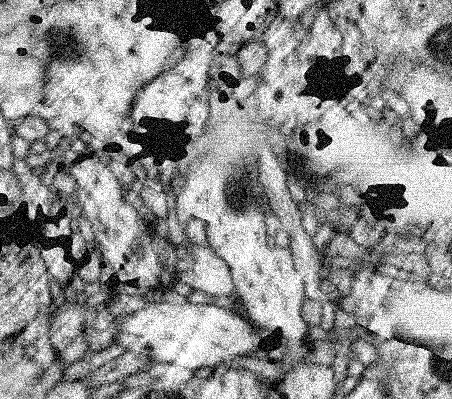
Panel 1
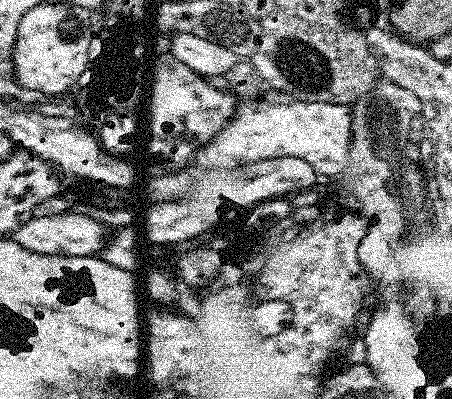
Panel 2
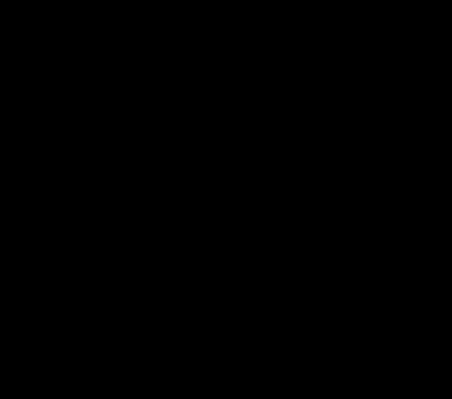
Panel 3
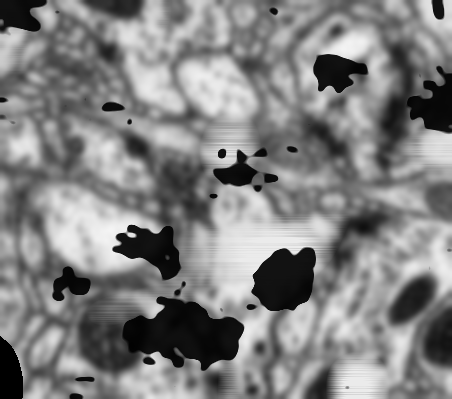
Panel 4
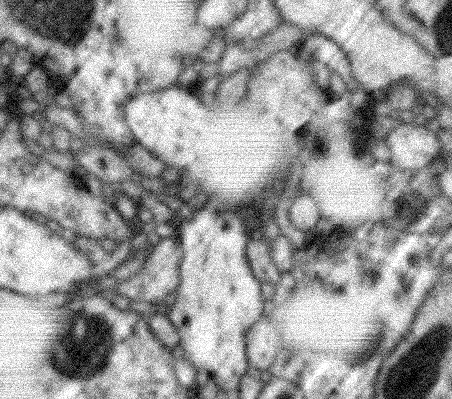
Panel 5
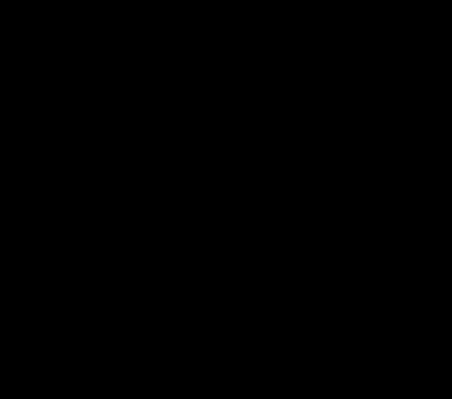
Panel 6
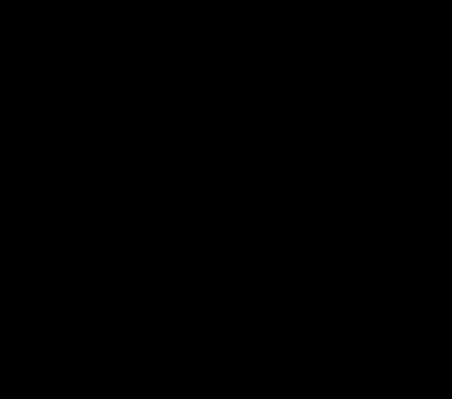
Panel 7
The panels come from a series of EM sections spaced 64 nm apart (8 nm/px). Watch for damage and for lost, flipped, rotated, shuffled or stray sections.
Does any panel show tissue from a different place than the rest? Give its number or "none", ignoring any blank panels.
2

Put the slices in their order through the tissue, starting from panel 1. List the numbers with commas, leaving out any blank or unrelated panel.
1, 4, 5

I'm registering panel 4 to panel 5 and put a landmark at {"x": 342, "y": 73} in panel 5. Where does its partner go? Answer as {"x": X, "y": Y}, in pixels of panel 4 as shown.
{"x": 413, "y": 26}

